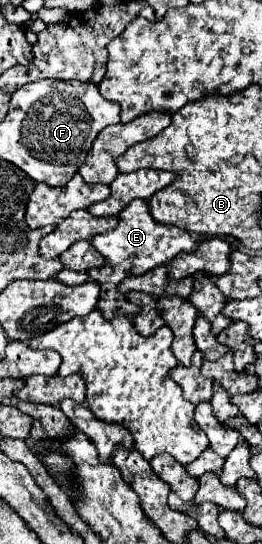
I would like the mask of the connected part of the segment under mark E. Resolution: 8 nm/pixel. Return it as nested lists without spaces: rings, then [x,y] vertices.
[[[131,202],[131,206],[125,206],[117,218],[119,218],[117,226],[113,230],[97,234],[91,240],[91,244],[113,266],[121,264],[127,258],[133,258],[131,274],[135,274],[135,276],[141,276],[147,270],[157,268],[157,266],[167,266],[181,252],[197,250],[197,242],[191,238],[191,234],[187,230],[165,226],[165,224],[155,224],[155,220],[149,214],[147,202]]]

